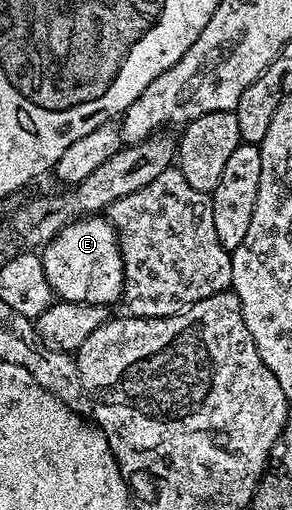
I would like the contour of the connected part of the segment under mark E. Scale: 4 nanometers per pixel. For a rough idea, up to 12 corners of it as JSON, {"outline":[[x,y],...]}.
{"outline":[[104,215],[59,230],[40,258],[57,300],[124,297],[117,230]]}

